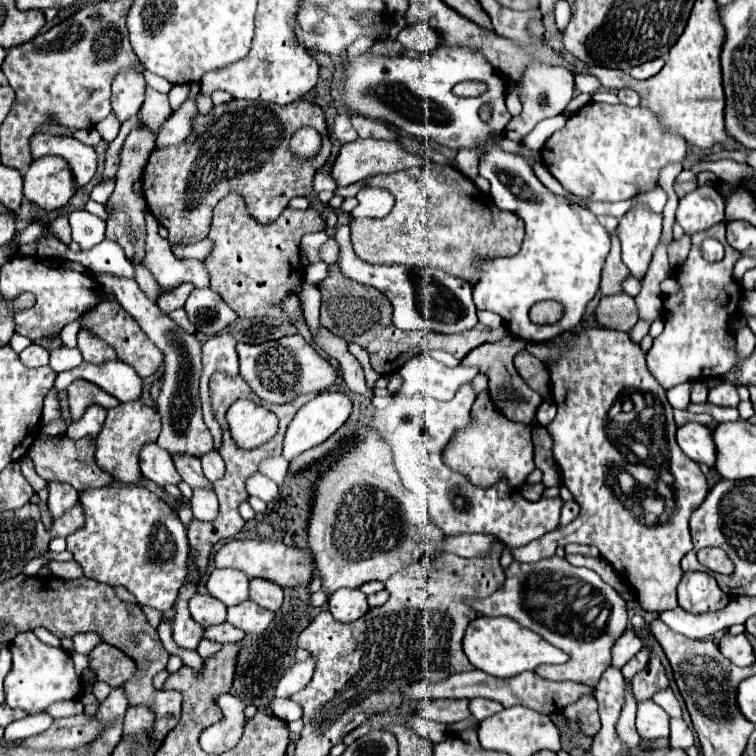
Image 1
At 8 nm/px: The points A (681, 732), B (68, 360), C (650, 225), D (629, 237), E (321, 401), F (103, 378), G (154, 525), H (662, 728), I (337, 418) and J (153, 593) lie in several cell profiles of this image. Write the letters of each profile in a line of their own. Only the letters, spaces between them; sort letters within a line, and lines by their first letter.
A
B
C D
E I
F
G J
H

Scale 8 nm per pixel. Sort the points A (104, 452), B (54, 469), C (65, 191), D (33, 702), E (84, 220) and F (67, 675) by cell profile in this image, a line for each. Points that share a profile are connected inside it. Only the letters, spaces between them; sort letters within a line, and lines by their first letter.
A
B
C
D F
E

